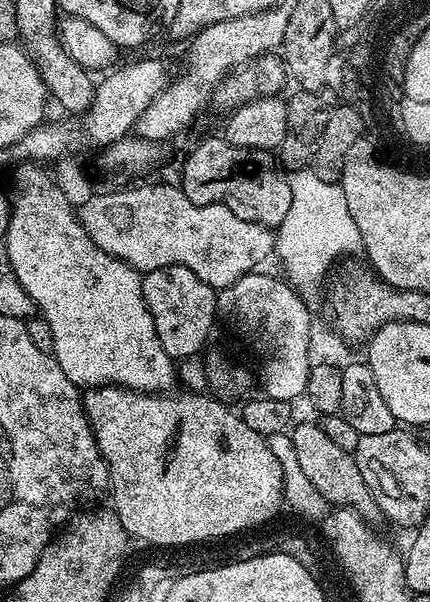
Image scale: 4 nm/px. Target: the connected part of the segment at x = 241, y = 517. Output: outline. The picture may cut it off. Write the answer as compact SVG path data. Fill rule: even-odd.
M94 385L90 392L82 395L82 406L90 419L90 427L98 441L98 448L102 451L106 463L110 466L110 491L114 495L113 510L117 511L120 521L124 525L127 536L143 539L146 545L171 547L183 545L189 539L201 539L206 535L222 534L225 531L234 531L237 527L246 527L247 524L258 523L272 513L283 510L283 495L279 492L279 467L274 462L273 455L266 451L264 436L250 429L243 421L237 410L229 411L227 404L217 397L206 393L139 393L127 391L124 387L113 385Z

